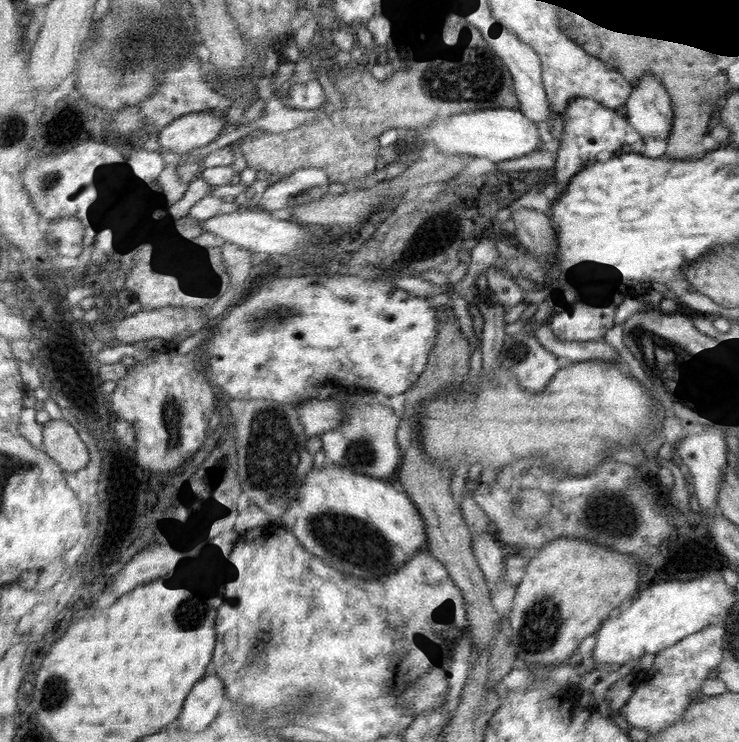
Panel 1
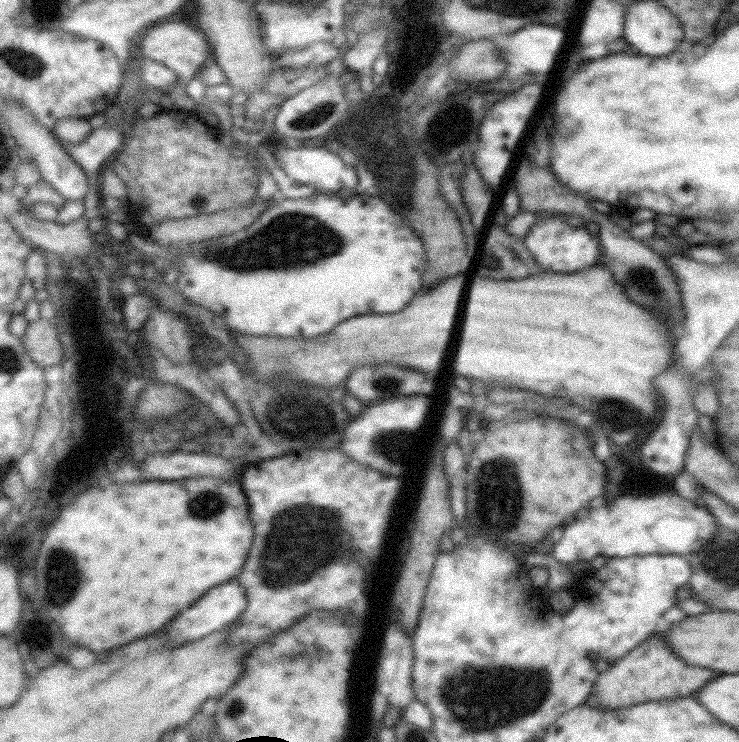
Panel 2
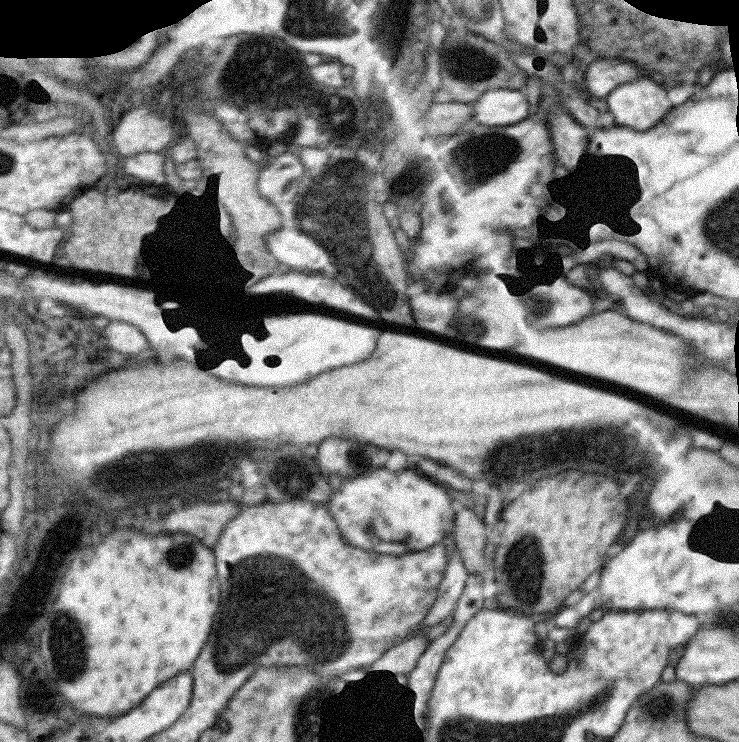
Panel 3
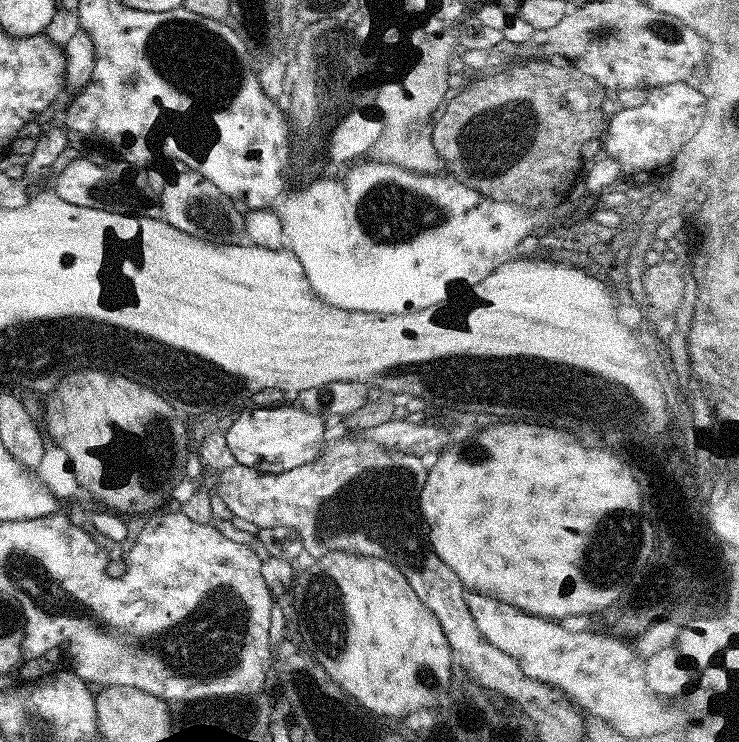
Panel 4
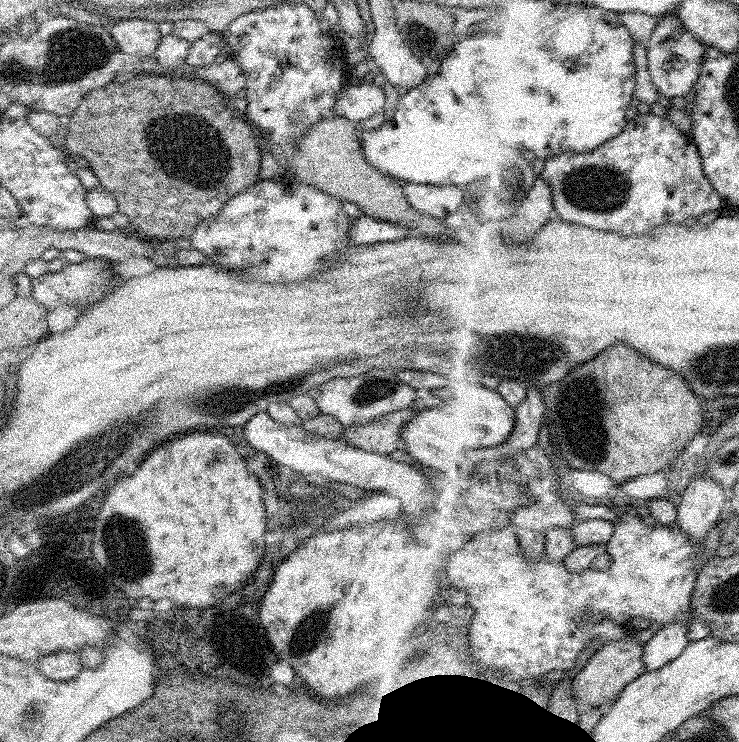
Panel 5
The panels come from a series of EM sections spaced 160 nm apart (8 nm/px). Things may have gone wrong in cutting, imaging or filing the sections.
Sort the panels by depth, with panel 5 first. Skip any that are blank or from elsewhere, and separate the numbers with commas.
5, 4, 3, 2, 1

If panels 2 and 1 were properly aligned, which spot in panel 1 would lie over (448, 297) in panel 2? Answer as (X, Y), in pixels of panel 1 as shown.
(436, 377)

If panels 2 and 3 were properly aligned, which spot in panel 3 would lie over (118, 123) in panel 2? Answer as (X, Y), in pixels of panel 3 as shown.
(89, 210)

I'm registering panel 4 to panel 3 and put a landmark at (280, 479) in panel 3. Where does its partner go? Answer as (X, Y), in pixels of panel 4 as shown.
(382, 402)

